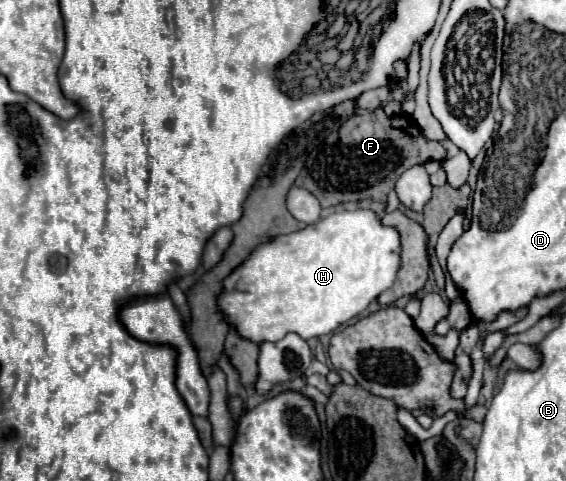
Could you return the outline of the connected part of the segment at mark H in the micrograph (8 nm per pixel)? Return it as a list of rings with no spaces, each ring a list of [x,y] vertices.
[[[342,210],[306,226],[304,230],[276,236],[254,248],[254,252],[246,258],[246,264],[234,268],[234,272],[230,272],[230,276],[222,282],[218,310],[226,324],[238,328],[238,332],[242,332],[246,340],[254,340],[254,344],[278,342],[290,332],[302,336],[304,340],[318,338],[334,332],[338,324],[348,322],[366,310],[380,292],[394,284],[398,266],[400,238],[396,228],[382,226],[370,210]]]

